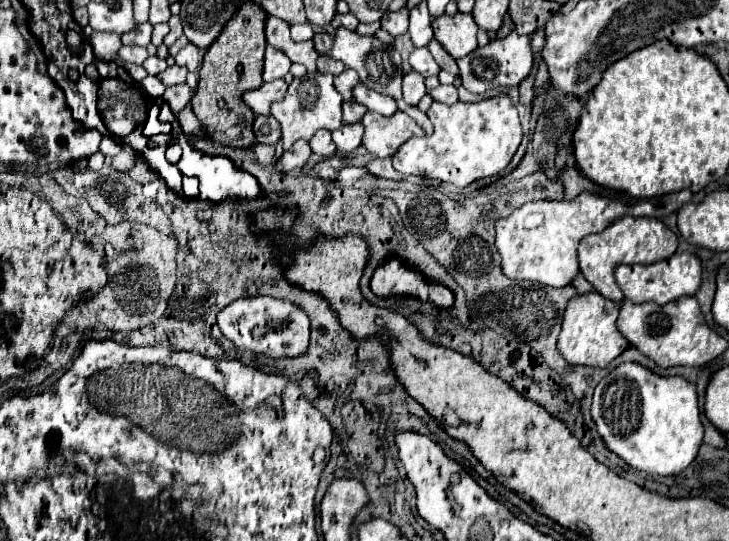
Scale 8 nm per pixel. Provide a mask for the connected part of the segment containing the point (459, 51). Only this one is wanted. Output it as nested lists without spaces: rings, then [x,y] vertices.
[[[457,12],[455,16],[439,16],[433,22],[435,38],[453,58],[463,58],[477,48],[477,24],[471,14]]]

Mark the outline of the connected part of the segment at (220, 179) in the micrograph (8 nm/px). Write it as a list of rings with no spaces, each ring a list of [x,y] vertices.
[[[179,132],[177,142],[179,142],[181,148],[183,148],[181,160],[179,160],[177,164],[169,164],[167,160],[165,160],[163,164],[161,164],[161,160],[157,162],[157,172],[159,172],[159,176],[165,178],[167,186],[169,186],[171,190],[175,190],[177,194],[179,194],[179,188],[181,188],[183,176],[195,176],[195,178],[199,178],[199,198],[201,198],[201,200],[219,202],[219,200],[233,198],[233,196],[253,198],[253,196],[259,196],[259,194],[261,194],[261,190],[259,190],[259,186],[257,186],[257,180],[255,180],[251,174],[247,174],[247,172],[235,168],[229,158],[225,158],[225,156],[207,156],[207,154],[195,150],[195,148],[187,142],[187,136],[185,136],[183,132]]]

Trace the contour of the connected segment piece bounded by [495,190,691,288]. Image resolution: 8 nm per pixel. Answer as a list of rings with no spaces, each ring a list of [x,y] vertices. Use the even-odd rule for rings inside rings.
[[[683,190],[677,194],[667,194],[663,198],[643,200],[635,206],[625,206],[623,202],[595,196],[591,192],[581,192],[577,198],[569,202],[531,200],[517,208],[515,212],[511,212],[509,216],[499,218],[495,222],[495,246],[501,256],[501,270],[505,276],[515,280],[531,280],[555,288],[567,286],[579,274],[577,244],[585,236],[603,232],[613,220],[621,218],[623,214],[663,218],[685,204],[683,196],[691,196],[691,192]]]

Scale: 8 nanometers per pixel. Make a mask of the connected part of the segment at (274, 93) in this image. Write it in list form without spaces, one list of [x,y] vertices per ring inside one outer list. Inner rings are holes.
[[[279,78],[279,80],[271,80],[271,82],[263,82],[259,88],[255,90],[249,90],[243,94],[243,100],[247,106],[253,108],[253,112],[259,116],[259,114],[269,114],[269,106],[275,102],[275,100],[283,100],[285,92],[287,92],[287,82],[285,78]]]

